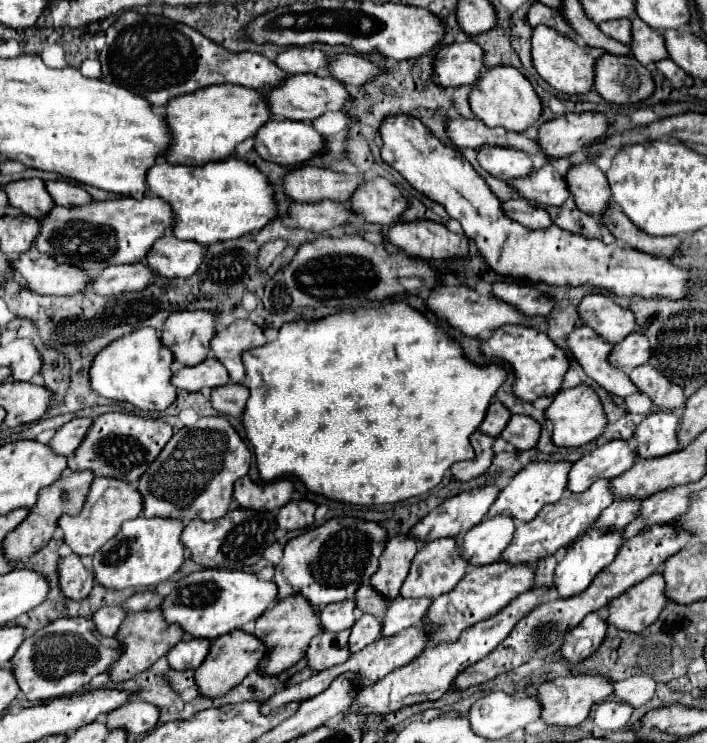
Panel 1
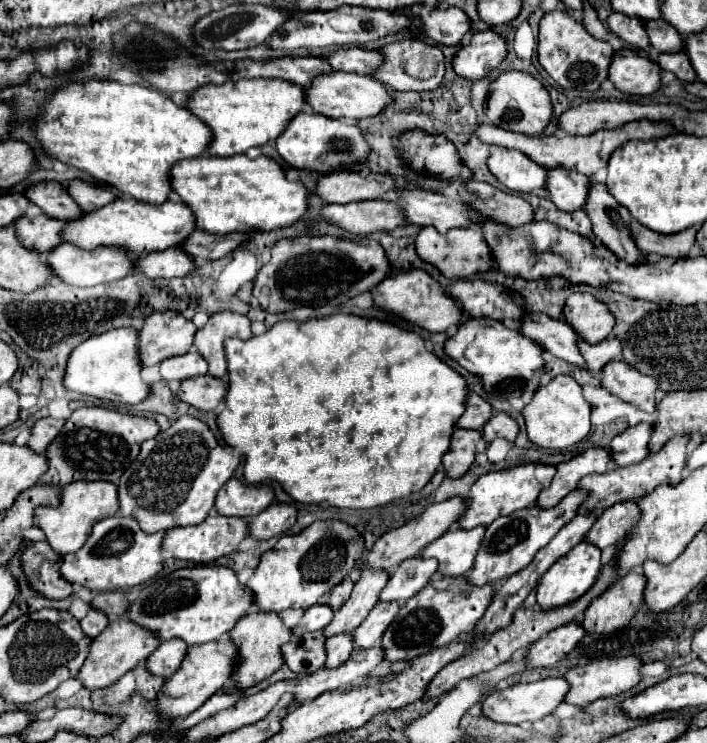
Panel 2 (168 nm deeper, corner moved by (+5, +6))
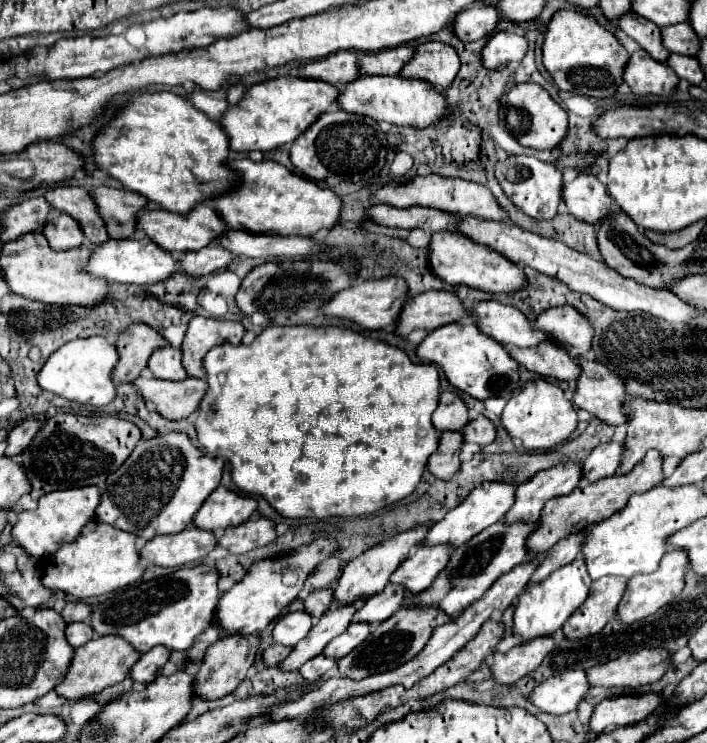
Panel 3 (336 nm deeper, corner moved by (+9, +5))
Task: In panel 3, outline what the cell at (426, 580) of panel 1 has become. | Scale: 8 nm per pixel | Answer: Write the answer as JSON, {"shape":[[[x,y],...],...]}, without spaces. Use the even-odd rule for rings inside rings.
{"shape":[[[387,584],[383,588],[383,592],[375,594],[375,598],[369,598],[365,602],[365,606],[361,610],[355,612],[351,622],[367,622],[367,624],[375,624],[375,622],[383,622],[387,620],[399,606],[403,604],[403,586],[395,586],[395,584]]]}

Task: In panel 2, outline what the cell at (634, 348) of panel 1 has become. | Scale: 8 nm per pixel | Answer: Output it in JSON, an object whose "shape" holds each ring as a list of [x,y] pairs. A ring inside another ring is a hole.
{"shape":[[[607,337],[601,343],[587,343],[587,341],[579,341],[579,349],[589,365],[589,371],[599,371],[603,369],[609,361],[613,361],[615,357],[619,357],[623,353],[623,341],[619,341],[617,337]]]}

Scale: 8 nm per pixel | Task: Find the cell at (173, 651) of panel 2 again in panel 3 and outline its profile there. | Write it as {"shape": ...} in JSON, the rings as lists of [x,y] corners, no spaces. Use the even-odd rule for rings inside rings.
{"shape":[[[155,646],[155,650],[149,650],[131,666],[129,676],[135,684],[149,684],[161,674],[167,660],[169,660],[169,650],[163,646]]]}

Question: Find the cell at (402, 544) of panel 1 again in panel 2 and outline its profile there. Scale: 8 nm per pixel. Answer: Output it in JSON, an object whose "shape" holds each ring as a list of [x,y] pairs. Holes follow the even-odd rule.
{"shape":[[[373,567],[363,569],[361,579],[355,583],[351,599],[339,611],[335,611],[331,625],[327,625],[325,629],[327,637],[335,633],[355,631],[355,625],[359,625],[379,601],[379,595],[387,585],[389,577],[391,573],[387,573],[385,569],[373,569]]]}

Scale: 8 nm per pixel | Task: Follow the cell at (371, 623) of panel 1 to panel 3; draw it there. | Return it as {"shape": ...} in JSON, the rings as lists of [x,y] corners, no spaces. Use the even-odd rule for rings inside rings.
{"shape":[[[323,654],[311,658],[309,662],[305,662],[301,668],[299,668],[299,674],[303,676],[305,682],[319,682],[323,680],[325,676],[329,676],[333,670],[335,670],[335,658],[327,658]]]}

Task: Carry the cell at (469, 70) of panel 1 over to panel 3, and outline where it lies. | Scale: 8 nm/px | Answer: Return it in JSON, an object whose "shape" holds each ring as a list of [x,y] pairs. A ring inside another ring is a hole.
{"shape":[[[495,32],[481,52],[481,62],[487,70],[497,70],[515,60],[521,62],[527,52],[527,46],[529,46],[529,40],[525,36]]]}

